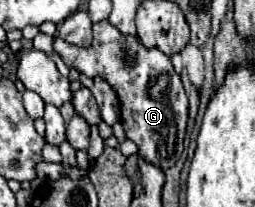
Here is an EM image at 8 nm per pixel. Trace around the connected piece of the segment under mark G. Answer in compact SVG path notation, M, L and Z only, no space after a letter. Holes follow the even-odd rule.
M108 20L94 24L94 42L90 48L70 46L62 38L54 40L54 50L66 62L66 66L76 68L78 72L94 78L102 76L118 92L122 104L122 126L126 136L138 146L138 156L144 160L168 170L176 164L184 148L186 122L188 122L188 98L182 88L180 76L174 72L172 62L160 50L146 50L136 38L126 42ZM122 50L134 50L136 64L126 66L122 62Z

